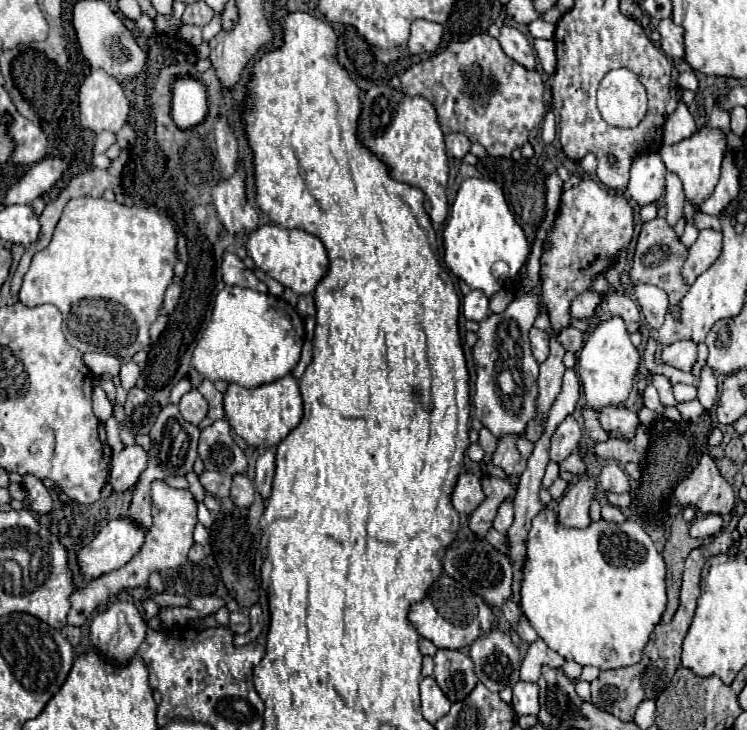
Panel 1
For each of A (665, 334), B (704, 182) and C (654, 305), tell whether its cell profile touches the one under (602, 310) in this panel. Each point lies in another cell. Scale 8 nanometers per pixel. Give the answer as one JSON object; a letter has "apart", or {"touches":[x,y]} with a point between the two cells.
{"A":"apart","B":"apart","C":{"touches":[639,308]}}

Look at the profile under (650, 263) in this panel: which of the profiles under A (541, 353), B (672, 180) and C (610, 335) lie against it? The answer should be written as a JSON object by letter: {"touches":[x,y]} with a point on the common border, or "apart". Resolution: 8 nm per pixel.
{"A":"apart","B":{"touches":[668,222]},"C":"apart"}

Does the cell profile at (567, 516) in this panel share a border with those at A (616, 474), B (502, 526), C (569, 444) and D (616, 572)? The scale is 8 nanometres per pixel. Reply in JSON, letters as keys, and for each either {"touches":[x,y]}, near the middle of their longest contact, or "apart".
{"A":{"touches":[599,484]},"B":"apart","C":"apart","D":{"touches":[569,525]}}

